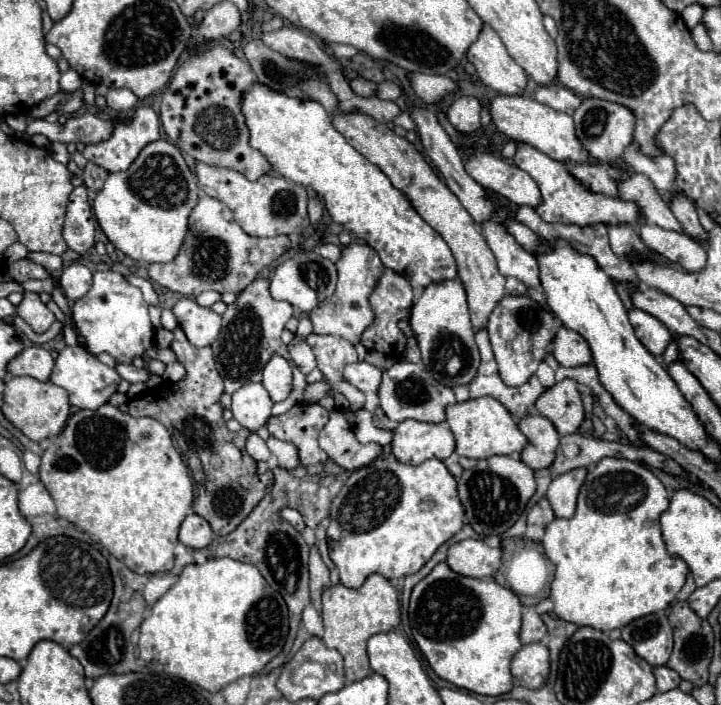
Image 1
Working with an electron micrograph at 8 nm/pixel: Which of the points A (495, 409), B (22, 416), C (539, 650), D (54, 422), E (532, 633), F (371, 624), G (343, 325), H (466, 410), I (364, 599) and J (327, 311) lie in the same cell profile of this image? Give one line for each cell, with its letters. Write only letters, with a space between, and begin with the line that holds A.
A H
B D
C
E
F I
G J

